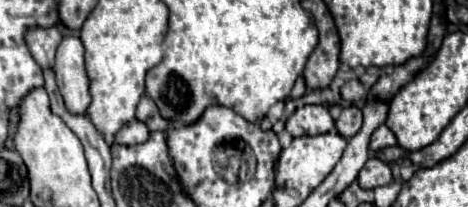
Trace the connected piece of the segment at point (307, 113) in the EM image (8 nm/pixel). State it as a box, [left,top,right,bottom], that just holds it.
[285,105,335,137]

